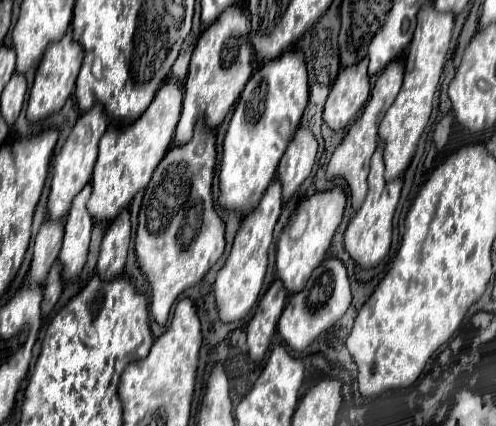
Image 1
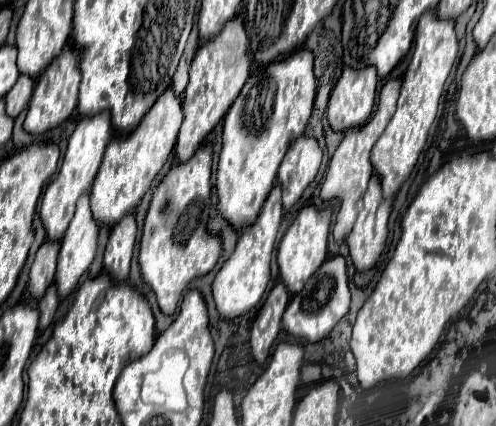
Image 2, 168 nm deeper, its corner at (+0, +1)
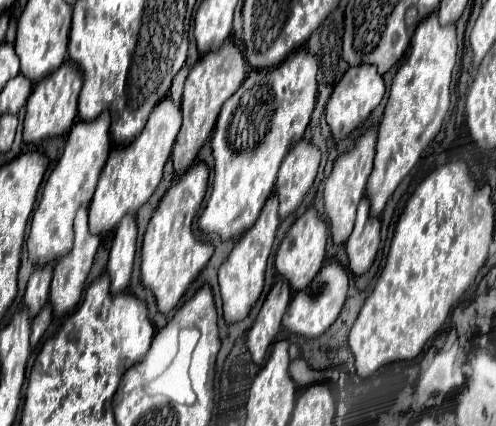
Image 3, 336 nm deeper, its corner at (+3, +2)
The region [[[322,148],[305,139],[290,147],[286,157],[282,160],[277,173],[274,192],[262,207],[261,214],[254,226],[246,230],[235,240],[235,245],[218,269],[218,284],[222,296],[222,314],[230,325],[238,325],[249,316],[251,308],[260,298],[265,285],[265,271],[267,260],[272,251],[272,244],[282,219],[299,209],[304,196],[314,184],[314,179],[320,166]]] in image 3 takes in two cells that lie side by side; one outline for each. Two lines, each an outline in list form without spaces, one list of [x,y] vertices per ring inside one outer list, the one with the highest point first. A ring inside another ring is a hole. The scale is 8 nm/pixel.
[[[305,139],[290,147],[277,173],[274,193],[279,201],[279,217],[285,219],[299,209],[314,184],[322,148]]]
[[[271,193],[268,200],[262,207],[261,214],[254,223],[254,226],[246,230],[235,240],[235,245],[218,269],[218,284],[220,287],[220,296],[222,296],[222,314],[224,320],[230,325],[238,325],[249,316],[251,308],[260,298],[260,294],[265,285],[265,271],[267,260],[272,251],[272,244],[276,238],[276,232],[281,223],[279,217],[279,201],[275,193]]]

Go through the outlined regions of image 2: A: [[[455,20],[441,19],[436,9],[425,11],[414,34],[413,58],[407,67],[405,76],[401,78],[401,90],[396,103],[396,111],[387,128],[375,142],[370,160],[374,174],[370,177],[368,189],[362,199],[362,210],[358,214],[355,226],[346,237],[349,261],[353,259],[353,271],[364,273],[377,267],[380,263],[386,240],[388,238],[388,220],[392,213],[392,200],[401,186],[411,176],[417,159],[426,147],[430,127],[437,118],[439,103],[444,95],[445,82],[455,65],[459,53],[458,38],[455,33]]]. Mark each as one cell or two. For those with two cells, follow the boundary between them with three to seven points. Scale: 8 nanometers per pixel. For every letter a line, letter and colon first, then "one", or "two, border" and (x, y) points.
A: two, border (374, 174), (379, 177), (383, 195), (392, 199)

